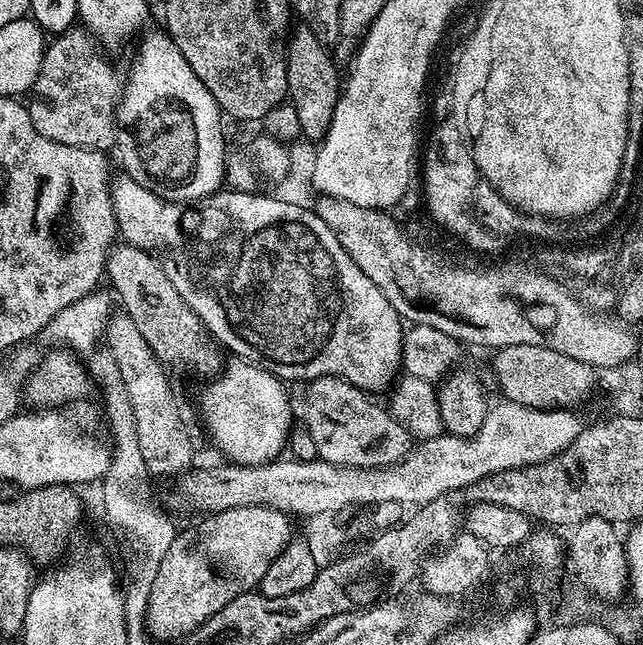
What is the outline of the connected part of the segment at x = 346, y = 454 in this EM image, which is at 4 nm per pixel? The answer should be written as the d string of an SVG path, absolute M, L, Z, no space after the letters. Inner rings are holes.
M323 376L313 381L307 388L306 396L306 434L314 442L316 455L328 464L342 465L346 468L384 468L386 465L400 463L412 449L409 433L392 417L391 411L368 400L363 389L354 387L336 376Z

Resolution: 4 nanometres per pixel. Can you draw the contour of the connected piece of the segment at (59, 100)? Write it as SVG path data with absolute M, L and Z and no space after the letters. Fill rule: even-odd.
M82 26L67 28L47 45L42 70L26 100L30 122L42 138L89 150L107 151L115 145L116 108L123 92L123 77L104 56L95 36Z

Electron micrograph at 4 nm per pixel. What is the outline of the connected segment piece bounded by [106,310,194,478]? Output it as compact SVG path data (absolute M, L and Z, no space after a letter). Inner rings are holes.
M123 310L117 311L108 319L106 346L113 352L114 359L118 362L118 369L121 371L122 382L126 382L127 393L130 394L133 414L137 422L139 449L142 450L149 477L183 477L194 464L192 463L192 432L184 421L180 400L172 389L173 377L169 369L162 362L158 362L146 338L142 338L138 326L134 326L134 318L130 318Z

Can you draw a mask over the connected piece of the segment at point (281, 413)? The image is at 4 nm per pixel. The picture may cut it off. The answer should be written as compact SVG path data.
M232 358L219 376L205 384L200 396L200 420L225 461L255 465L281 459L293 431L292 404L284 389L285 381L257 364Z

